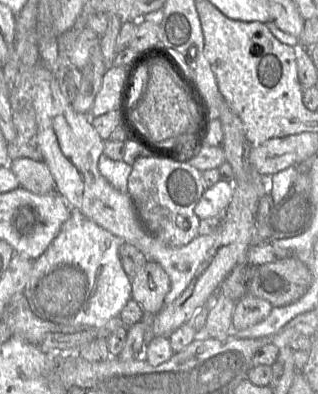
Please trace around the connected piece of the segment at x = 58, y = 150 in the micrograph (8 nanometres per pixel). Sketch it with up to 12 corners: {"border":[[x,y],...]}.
{"border":[[41,59],[33,106],[43,162],[71,209],[170,278],[168,305],[218,238],[171,247],[99,172],[105,141]]}

